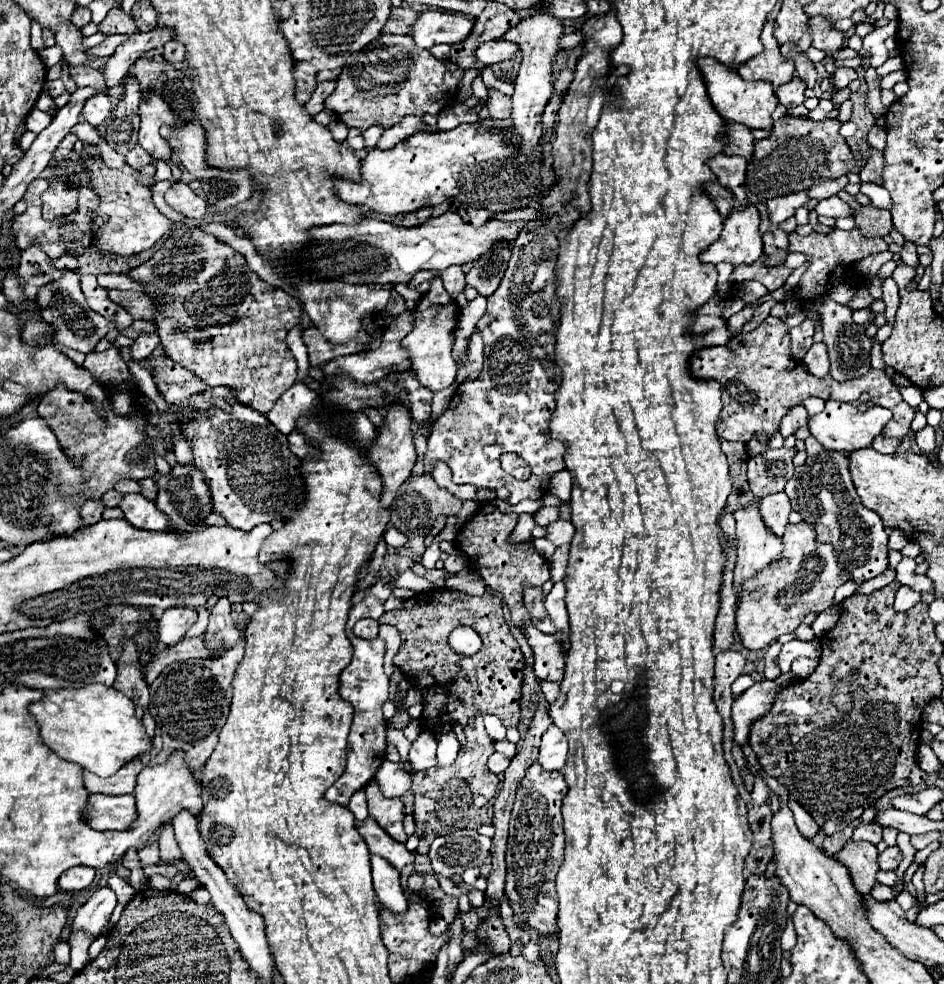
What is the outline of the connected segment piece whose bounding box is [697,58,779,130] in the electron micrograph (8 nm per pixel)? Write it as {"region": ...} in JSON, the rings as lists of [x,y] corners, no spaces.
{"region":[[[699,58],[697,66],[699,66],[701,74],[703,74],[707,94],[709,94],[715,110],[721,114],[723,120],[745,124],[751,130],[755,130],[755,128],[771,130],[773,128],[771,114],[773,114],[775,106],[779,104],[779,100],[775,96],[775,90],[771,86],[771,82],[747,82],[735,70],[725,68],[725,64],[717,62],[715,58]]]}

